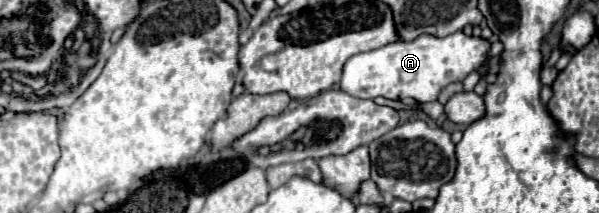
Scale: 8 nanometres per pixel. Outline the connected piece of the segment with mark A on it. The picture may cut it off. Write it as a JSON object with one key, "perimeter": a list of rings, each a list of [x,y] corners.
{"perimeter":[[[464,31],[446,37],[420,35],[414,41],[394,41],[386,47],[358,53],[346,61],[342,71],[342,91],[358,99],[404,99],[412,97],[418,103],[436,101],[440,91],[456,81],[464,81],[472,71],[486,75],[490,69],[490,41],[484,37],[466,35]]]}

